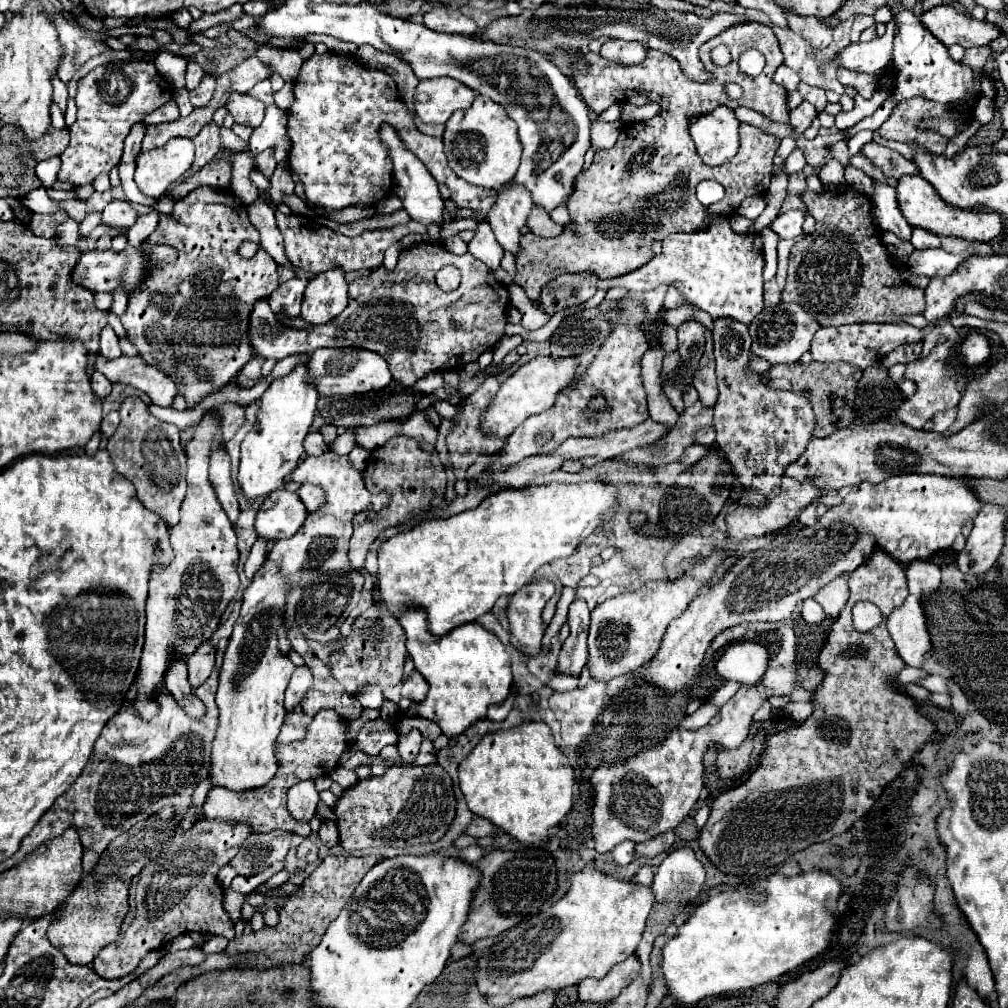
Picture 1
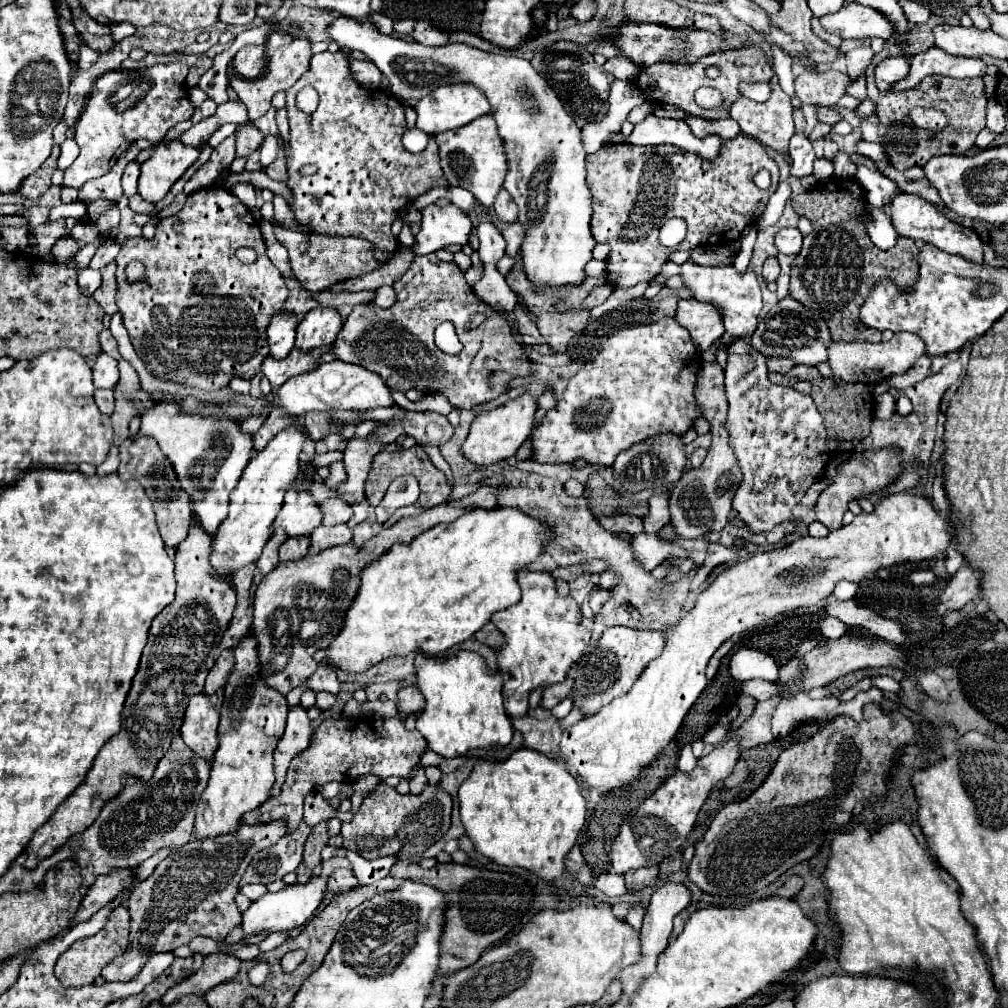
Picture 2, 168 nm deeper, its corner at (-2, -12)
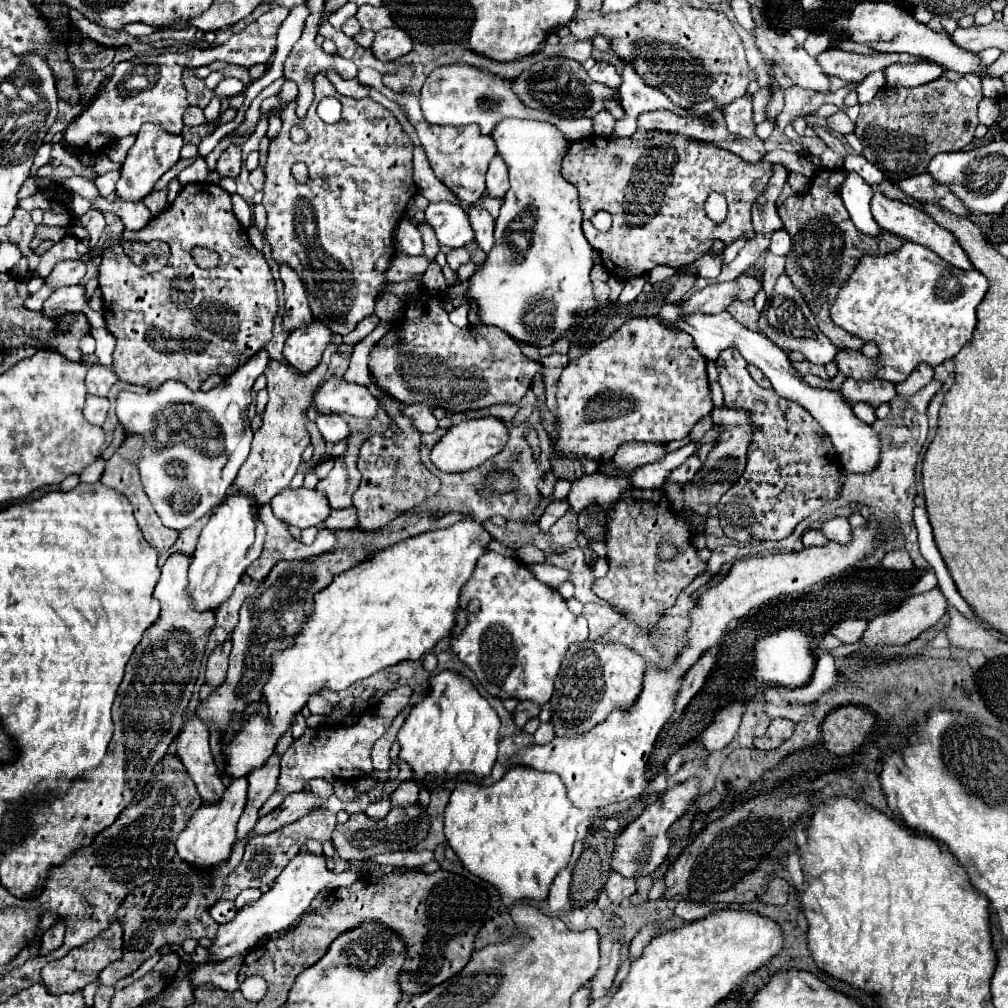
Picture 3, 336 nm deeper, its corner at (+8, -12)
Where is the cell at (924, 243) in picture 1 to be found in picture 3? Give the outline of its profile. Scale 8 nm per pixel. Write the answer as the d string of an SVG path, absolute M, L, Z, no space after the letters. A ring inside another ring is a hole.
M905 242L897 252L885 256L863 256L855 272L849 276L847 284L839 290L831 306L831 314L833 322L849 334L863 338L863 342L877 342L881 356L877 378L887 382L903 382L917 364L943 364L963 348L963 344L973 336L977 324L975 312L987 290L989 280L979 270L955 268L929 248L915 242Z

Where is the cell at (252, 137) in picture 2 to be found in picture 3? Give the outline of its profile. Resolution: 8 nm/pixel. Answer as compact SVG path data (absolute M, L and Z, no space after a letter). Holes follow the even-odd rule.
M231 144L217 160L217 172L221 176L231 176L235 178L243 166L243 156L241 156L241 146Z

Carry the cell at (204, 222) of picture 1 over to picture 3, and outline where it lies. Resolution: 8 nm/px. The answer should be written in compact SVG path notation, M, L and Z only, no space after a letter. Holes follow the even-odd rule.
M197 182L197 184L187 184L183 186L183 190L177 194L175 202L165 210L161 212L159 216L155 216L145 228L141 228L139 232L129 232L125 230L123 232L123 240L163 240L169 244L171 248L171 258L169 258L169 264L159 270L159 272L145 272L141 270L139 266L135 266L131 262L131 258L123 252L123 244L115 244L115 246L109 246L105 248L103 256L101 256L101 266L99 266L99 288L103 292L103 314L105 314L105 320L107 320L107 330L115 336L117 340L117 346L115 346L115 352L113 352L113 370L117 374L119 380L123 382L129 382L129 384L139 384L139 386L145 386L147 390L157 390L165 380L177 380L177 382L183 382L187 388L193 388L197 390L201 386L201 382L211 376L211 374L223 374L223 376L229 376L233 374L233 370L239 370L241 364L245 364L255 352L259 352L261 348L265 348L265 344L271 340L273 336L273 322L277 318L277 290L275 290L275 280L273 280L273 274L269 270L269 264L267 260L263 258L261 252L257 252L249 238L247 238L247 230L239 224L239 220L235 218L233 214L233 208L231 208L231 194L225 192L221 186L217 184L209 184L209 182ZM197 246L203 246L203 248L209 248L213 252L219 254L219 266L215 270L201 270L191 252L193 248Z

